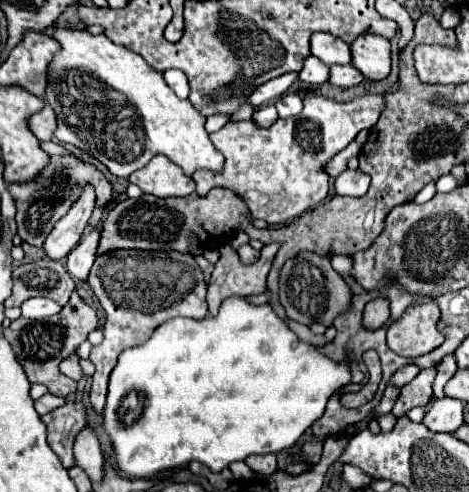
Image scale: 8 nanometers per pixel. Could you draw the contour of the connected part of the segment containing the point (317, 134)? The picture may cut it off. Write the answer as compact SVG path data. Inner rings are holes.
M366 94L360 98L354 98L350 102L336 102L326 96L306 96L304 98L304 110L298 116L292 118L280 118L270 128L260 128L254 124L254 120L242 120L242 122L228 122L222 130L212 132L210 140L212 144L224 154L226 162L220 172L214 170L196 170L192 174L196 182L196 194L206 196L210 188L230 188L246 202L252 216L266 220L268 224L280 224L292 218L298 218L300 214L312 210L316 204L324 202L328 194L328 174L324 174L324 164L344 150L360 130L370 130L374 122L378 122L382 110L386 106L386 100L382 94Z

